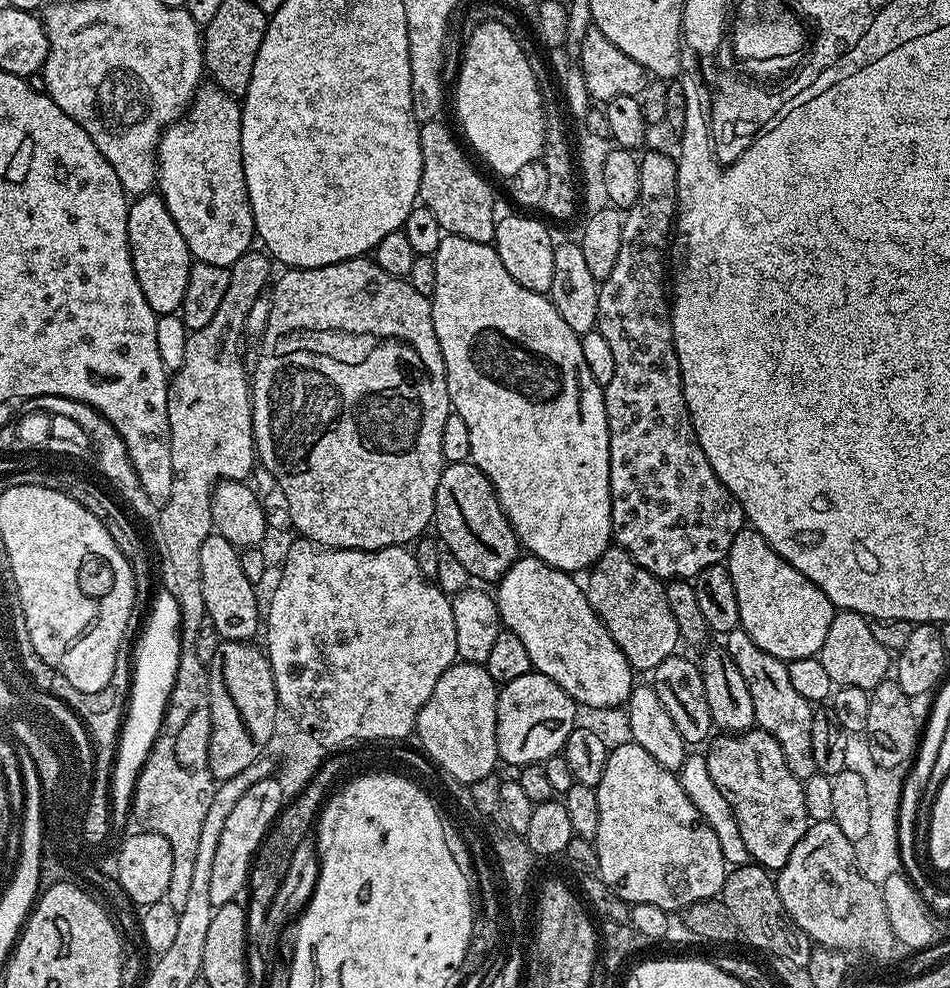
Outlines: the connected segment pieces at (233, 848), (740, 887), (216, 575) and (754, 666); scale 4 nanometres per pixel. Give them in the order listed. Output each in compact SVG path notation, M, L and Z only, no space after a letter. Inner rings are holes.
M276 778L250 786L250 790L246 790L246 794L238 798L234 810L230 810L230 818L226 818L222 826L222 838L218 838L218 850L214 854L214 867L210 874L210 902L213 909L233 903L239 897L236 895L245 891L252 857L264 841L264 835L275 824L285 803L286 797L282 794L279 779Z
M755 862L733 867L725 875L722 899L730 908L739 935L744 940L746 938L754 947L769 952L772 958L786 960L796 968L806 968L814 949L813 942L786 914L782 898L778 898L773 873L767 868L762 868Z
M213 534L202 542L198 562L202 566L204 610L207 619L216 627L216 633L225 640L251 641L256 627L262 624L262 604L256 601L257 585L251 584L246 574L242 574L240 552L226 542L226 538Z
M737 630L727 633L726 640L728 640L726 647L730 658L734 658L734 666L738 666L742 678L746 678L746 686L750 686L750 699L754 701L756 727L762 729L766 734L770 734L774 738L774 742L778 742L778 746L782 746L786 766L790 766L794 775L802 782L808 780L817 772L814 764L813 747L811 746L813 705L809 704L806 698L802 698L802 694L797 694L794 691L794 686L790 683L787 663L774 658L774 654L766 654L766 650L762 650L762 646L758 646L758 642L754 642L754 638L750 638L750 634Z

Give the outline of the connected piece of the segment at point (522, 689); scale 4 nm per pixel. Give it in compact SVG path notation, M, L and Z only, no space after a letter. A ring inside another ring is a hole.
M535 670L522 674L522 678L514 678L514 682L506 682L499 689L498 698L498 754L503 763L516 764L543 764L552 756L563 753L566 738L578 726L576 701L558 686L546 674Z

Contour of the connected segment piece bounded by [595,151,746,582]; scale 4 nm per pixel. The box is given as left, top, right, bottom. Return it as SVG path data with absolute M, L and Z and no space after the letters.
M644 152L639 153L638 166L639 189L638 202L634 202L632 208L623 213L624 225L622 226L622 247L618 250L618 262L614 262L614 270L605 280L599 281L600 293L598 294L598 318L596 319L595 331L606 338L606 343L610 345L610 350L614 354L614 378L610 378L608 384L603 385L604 405L606 406L606 422L610 430L610 506L612 507L612 539L625 552L638 562L650 574L654 574L658 579L669 582L672 580L691 581L706 566L714 566L721 563L727 557L730 550L730 542L734 542L736 535L746 527L744 511L742 506L726 490L726 486L714 474L710 462L706 462L706 454L702 454L702 446L694 434L694 426L690 418L690 410L686 406L684 397L684 387L682 386L682 374L678 366L678 354L674 346L674 334L672 333L672 313L670 311L670 300L664 297L664 272L666 276L666 264L664 260L664 247L669 247L670 237L674 232L674 225L678 219L678 201L676 191L678 190L678 166L677 157L668 152Z

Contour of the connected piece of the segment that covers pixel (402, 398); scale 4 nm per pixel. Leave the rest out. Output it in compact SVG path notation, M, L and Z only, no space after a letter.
M355 256L353 260L343 260L330 266L321 268L288 268L284 273L271 285L270 295L272 305L270 306L270 318L266 330L262 334L264 345L260 348L260 357L256 360L256 369L253 367L250 372L250 391L252 393L252 436L256 440L256 455L259 463L264 464L264 468L270 475L276 479L276 484L280 487L280 492L284 495L284 504L288 507L288 516L292 519L292 524L297 528L299 535L306 540L313 540L316 544L322 544L326 548L357 548L373 552L379 548L394 548L397 546L408 546L413 542L421 539L424 532L433 523L436 515L436 491L440 475L445 470L444 455L442 454L442 426L446 423L450 411L448 402L448 387L446 386L446 370L444 369L444 359L438 338L434 334L434 322L432 321L432 301L429 297L418 294L414 286L408 284L407 279L399 276L386 274L376 265L375 259L365 258L364 256Z

